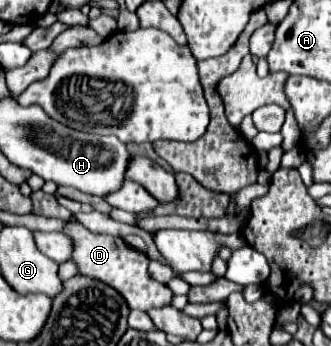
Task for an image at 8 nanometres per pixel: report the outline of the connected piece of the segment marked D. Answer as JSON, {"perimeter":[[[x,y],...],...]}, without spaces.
{"perimeter":[[[68,225],[64,229],[66,235],[70,235],[74,239],[74,253],[72,259],[78,263],[78,269],[82,275],[86,277],[94,277],[100,279],[108,285],[112,285],[118,293],[122,293],[122,297],[126,299],[126,303],[130,305],[130,309],[138,309],[138,311],[150,311],[154,307],[164,307],[172,303],[172,289],[160,281],[154,281],[148,273],[148,257],[140,251],[130,249],[120,237],[112,237],[112,235],[98,235],[88,231],[82,225]]]}

